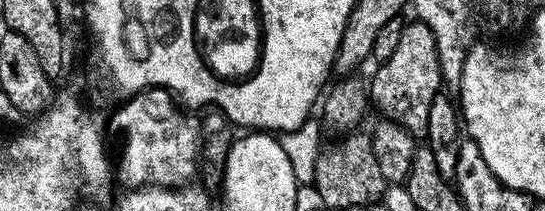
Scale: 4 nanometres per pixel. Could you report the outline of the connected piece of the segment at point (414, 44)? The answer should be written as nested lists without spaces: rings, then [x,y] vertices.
[[[420,20],[405,22],[403,36],[395,47],[395,52],[376,68],[373,83],[367,89],[372,105],[382,110],[390,122],[398,122],[414,136],[424,136],[427,132],[427,116],[431,116],[431,100],[442,93],[443,79],[439,64],[439,48],[435,46],[435,32]]]

